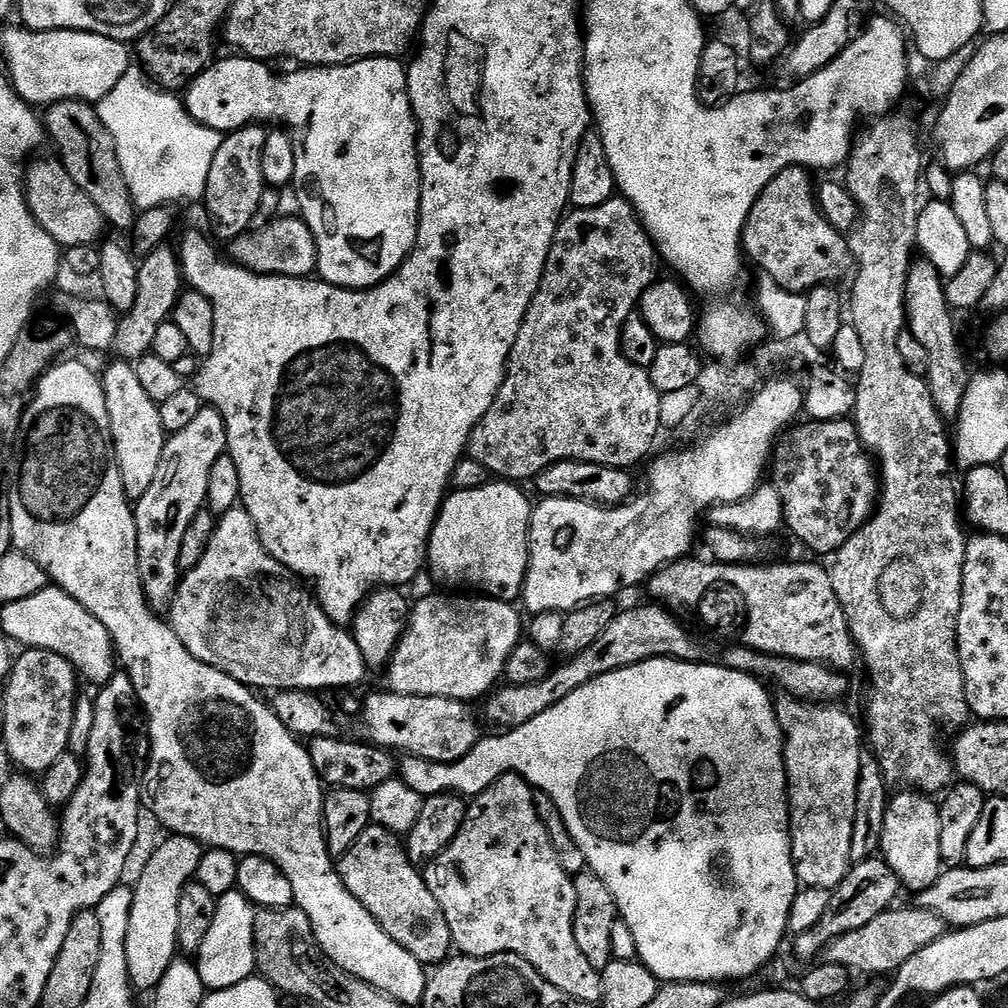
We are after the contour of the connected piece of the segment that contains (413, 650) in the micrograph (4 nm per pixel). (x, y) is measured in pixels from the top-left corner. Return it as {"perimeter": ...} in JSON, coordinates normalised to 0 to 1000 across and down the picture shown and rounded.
{"perimeter":[[[475,589],[437,590],[412,596],[405,613],[405,624],[383,664],[384,682],[400,690],[434,690],[461,696],[469,696],[475,690],[483,691],[497,678],[506,649],[518,638],[518,615],[516,619],[513,600]]]}

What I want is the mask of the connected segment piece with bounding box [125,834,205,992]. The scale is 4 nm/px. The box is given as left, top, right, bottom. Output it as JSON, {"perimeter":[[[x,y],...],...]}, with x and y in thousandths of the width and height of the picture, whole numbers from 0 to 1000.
{"perimeter":[[[177,827],[168,828],[163,838],[148,854],[139,875],[132,880],[132,897],[125,924],[124,944],[126,966],[134,983],[152,983],[175,951],[177,893],[184,878],[193,872],[202,846],[203,842],[198,834]]]}

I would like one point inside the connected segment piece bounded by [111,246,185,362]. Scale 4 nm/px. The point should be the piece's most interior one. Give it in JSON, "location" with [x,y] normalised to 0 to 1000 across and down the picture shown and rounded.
{"location":[159,279]}

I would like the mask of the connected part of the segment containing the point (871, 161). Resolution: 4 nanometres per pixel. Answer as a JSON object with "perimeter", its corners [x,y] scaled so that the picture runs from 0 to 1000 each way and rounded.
{"perimeter":[[[882,113],[872,116],[861,128],[854,130],[848,136],[845,150],[839,160],[841,167],[841,179],[839,186],[843,193],[847,196],[851,207],[851,217],[848,226],[845,227],[840,235],[841,243],[845,249],[845,261],[847,263],[847,275],[849,279],[845,282],[845,298],[843,294],[843,323],[855,335],[855,348],[859,350],[859,359],[855,367],[848,374],[847,384],[849,387],[849,407],[847,410],[847,420],[853,438],[867,453],[871,467],[873,469],[873,494],[869,501],[869,507],[861,515],[861,519],[855,521],[847,531],[828,549],[827,555],[823,560],[825,576],[827,577],[827,589],[831,589],[831,597],[835,597],[835,605],[841,614],[841,620],[845,626],[845,632],[849,634],[849,642],[855,652],[855,659],[861,662],[861,675],[865,678],[865,688],[861,690],[861,722],[859,718],[859,734],[863,737],[864,745],[869,747],[871,756],[875,760],[875,768],[883,780],[888,780],[893,784],[908,784],[918,788],[933,788],[945,777],[946,763],[941,747],[933,739],[933,722],[929,718],[952,718],[956,720],[961,717],[964,705],[958,696],[958,681],[956,680],[956,670],[954,661],[950,653],[950,641],[948,640],[948,626],[950,625],[950,609],[954,605],[954,565],[956,564],[956,555],[958,554],[958,528],[952,525],[954,520],[954,496],[950,491],[950,480],[944,477],[944,464],[946,465],[946,444],[942,439],[942,433],[937,430],[938,419],[933,414],[927,397],[923,395],[921,378],[918,374],[903,371],[899,367],[899,359],[895,359],[895,351],[891,351],[891,335],[899,327],[897,316],[897,301],[899,300],[899,276],[903,272],[907,261],[907,251],[909,245],[909,229],[911,228],[911,216],[915,205],[913,190],[915,192],[915,180],[918,178],[919,158],[913,152],[913,139],[909,136],[910,120],[904,119],[901,115],[889,115]]]}

